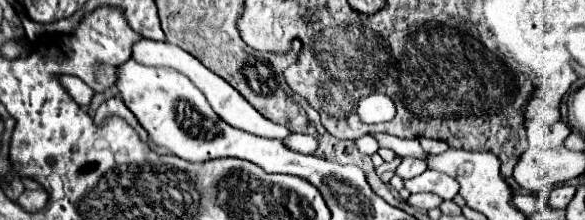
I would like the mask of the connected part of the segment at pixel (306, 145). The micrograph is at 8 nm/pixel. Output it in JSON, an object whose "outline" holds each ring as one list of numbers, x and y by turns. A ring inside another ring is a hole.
{"outline":[[291,135,289,139,285,139,285,143,289,145,289,149,293,151,301,151,301,153,315,153,319,149,319,141,315,137,309,135]]}

